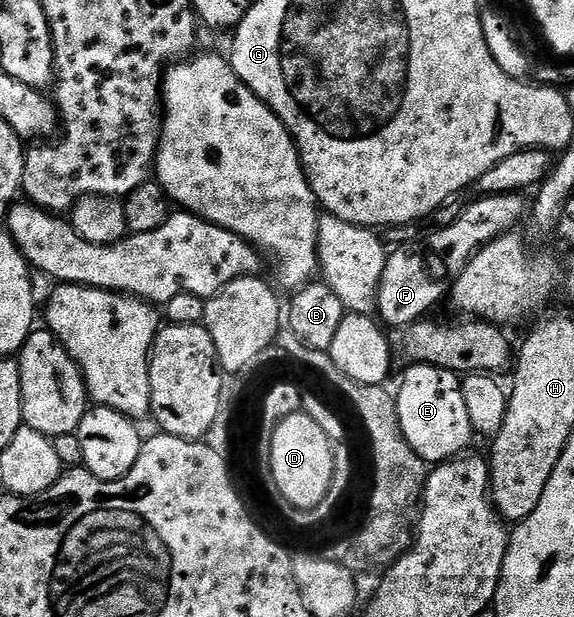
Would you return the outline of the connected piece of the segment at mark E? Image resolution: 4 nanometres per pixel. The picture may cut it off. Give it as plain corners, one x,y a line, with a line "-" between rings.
410,365
396,388
396,411
400,431
416,455
427,463
453,461
465,454
476,434
468,415
468,403
464,403
462,377
452,371
444,371
431,365

